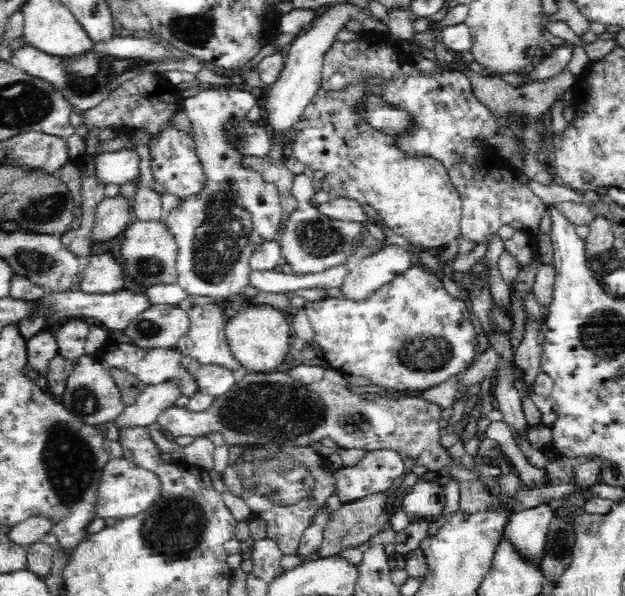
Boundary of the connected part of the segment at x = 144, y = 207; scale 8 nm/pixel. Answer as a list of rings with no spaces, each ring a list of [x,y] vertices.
[[[136,145],[134,149],[141,156],[139,165],[139,185],[137,186],[134,196],[134,204],[132,210],[136,214],[138,221],[160,221],[162,220],[162,201],[160,193],[156,192],[154,186],[151,157],[148,156],[148,151]]]

